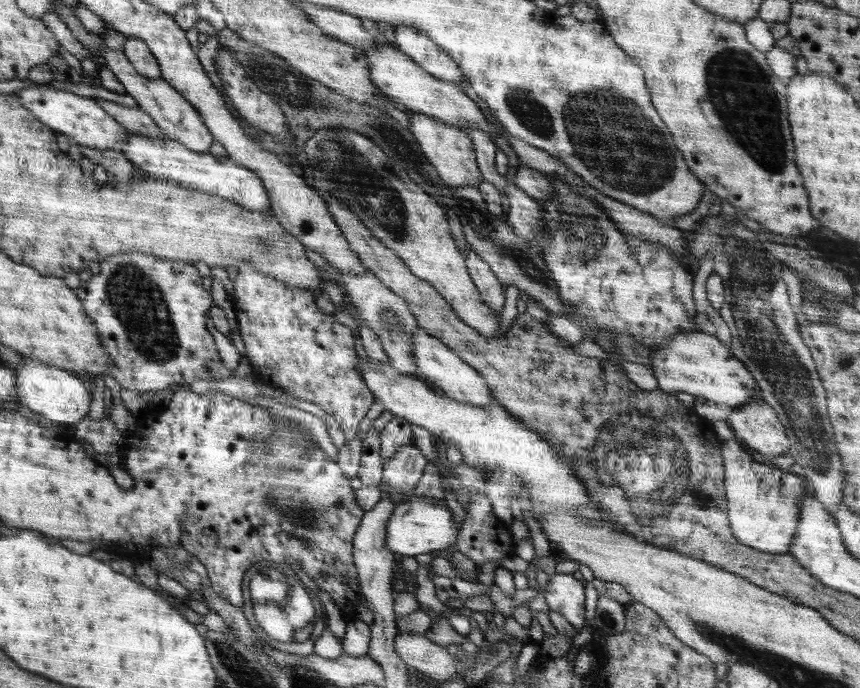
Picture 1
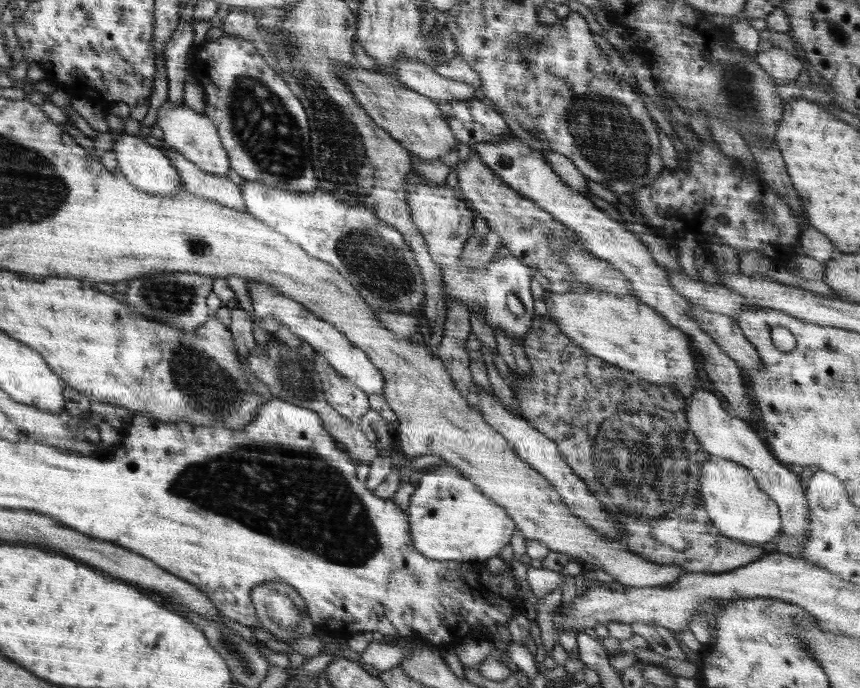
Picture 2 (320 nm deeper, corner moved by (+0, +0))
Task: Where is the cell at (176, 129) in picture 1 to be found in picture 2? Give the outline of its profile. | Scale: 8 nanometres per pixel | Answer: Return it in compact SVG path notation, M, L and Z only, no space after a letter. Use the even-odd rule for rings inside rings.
M167 100L157 113L157 126L164 134L163 142L174 148L197 168L214 175L227 175L228 158L227 150L223 147L218 128L207 115L191 110L186 104L179 104Z

